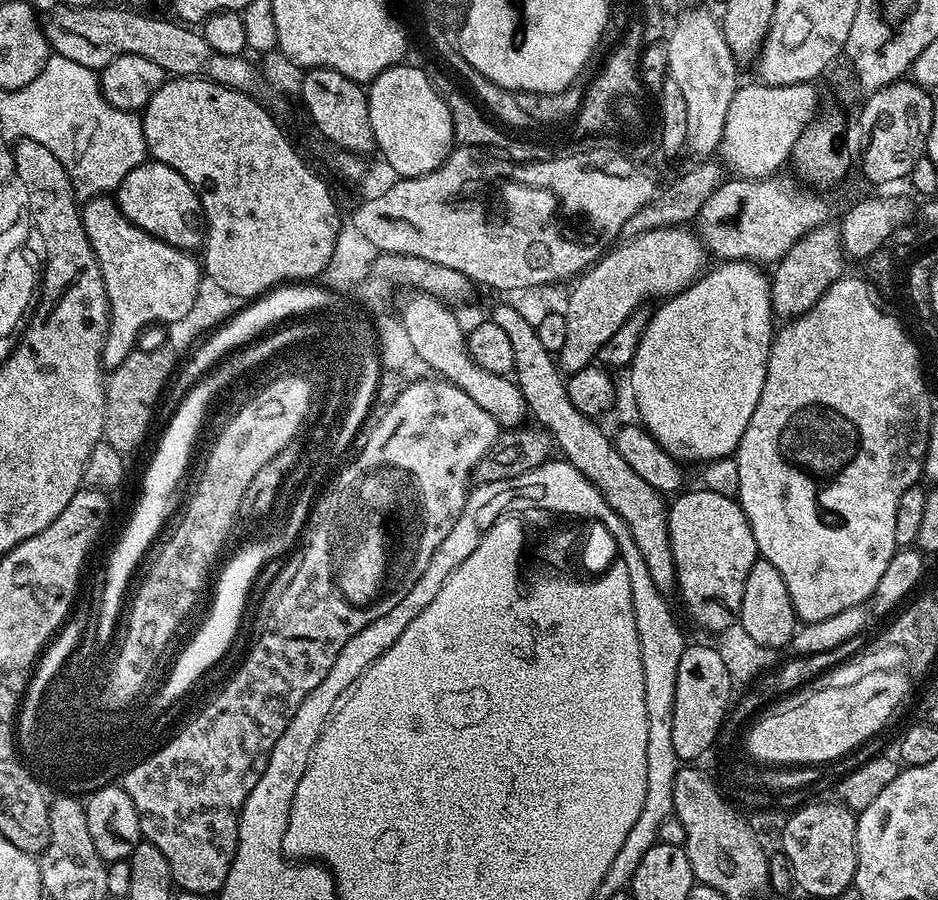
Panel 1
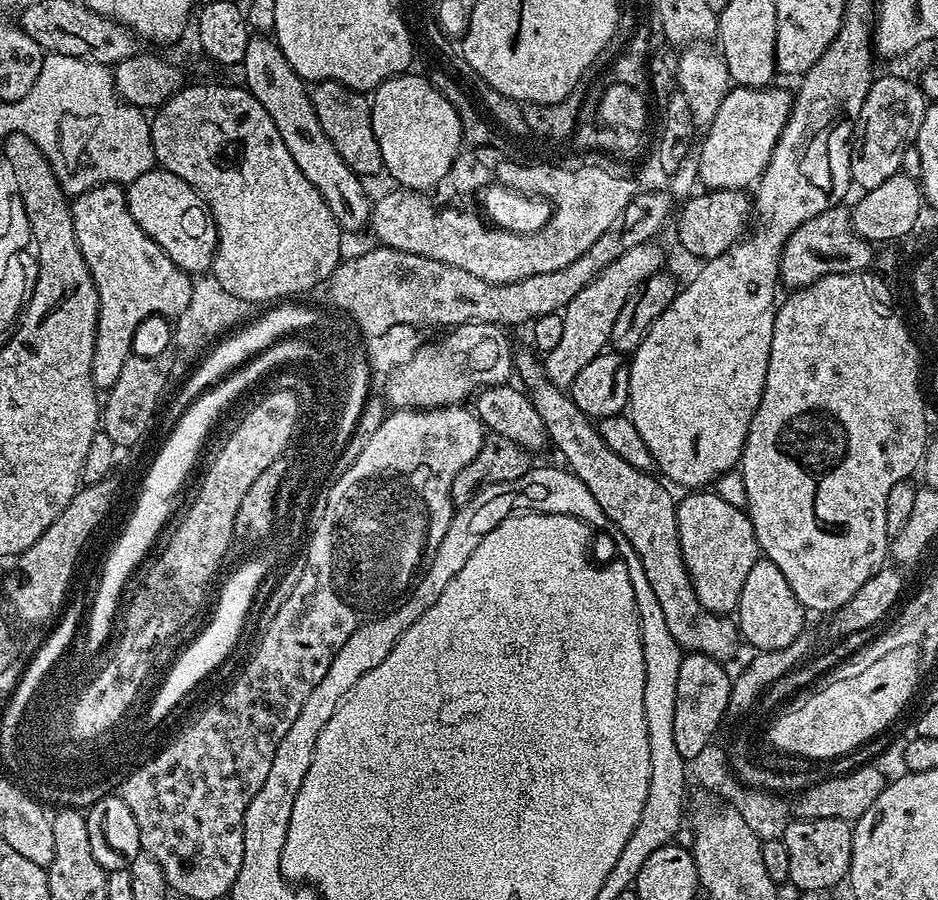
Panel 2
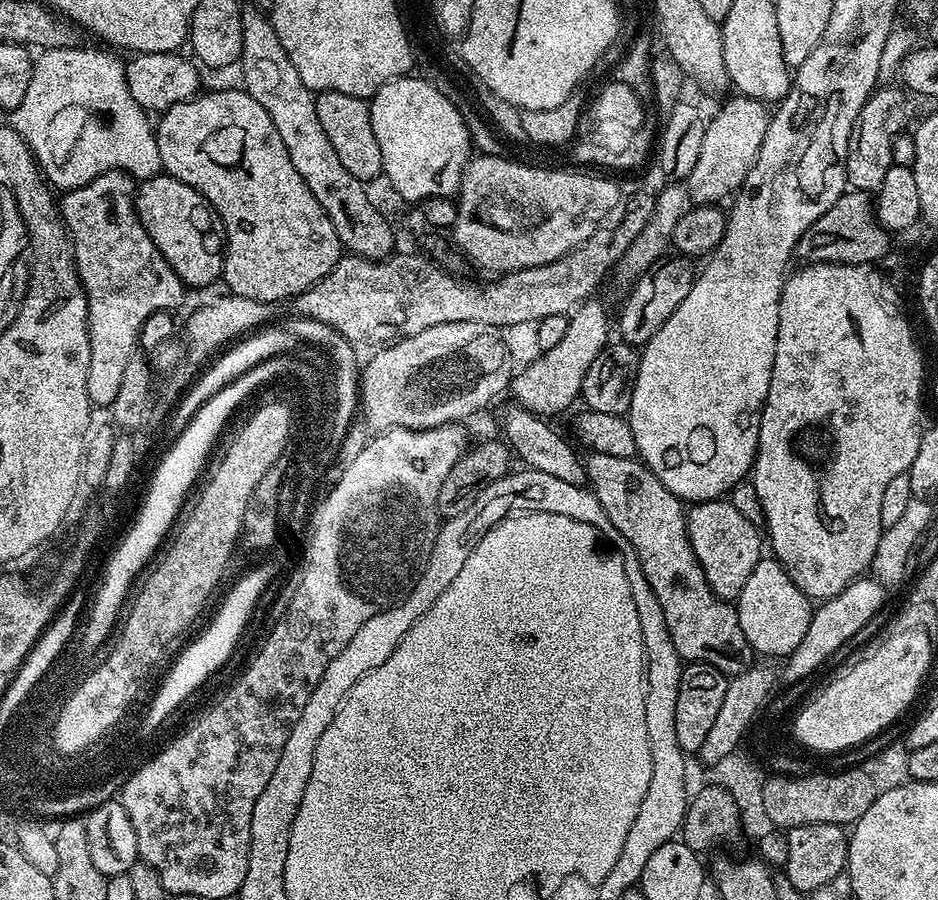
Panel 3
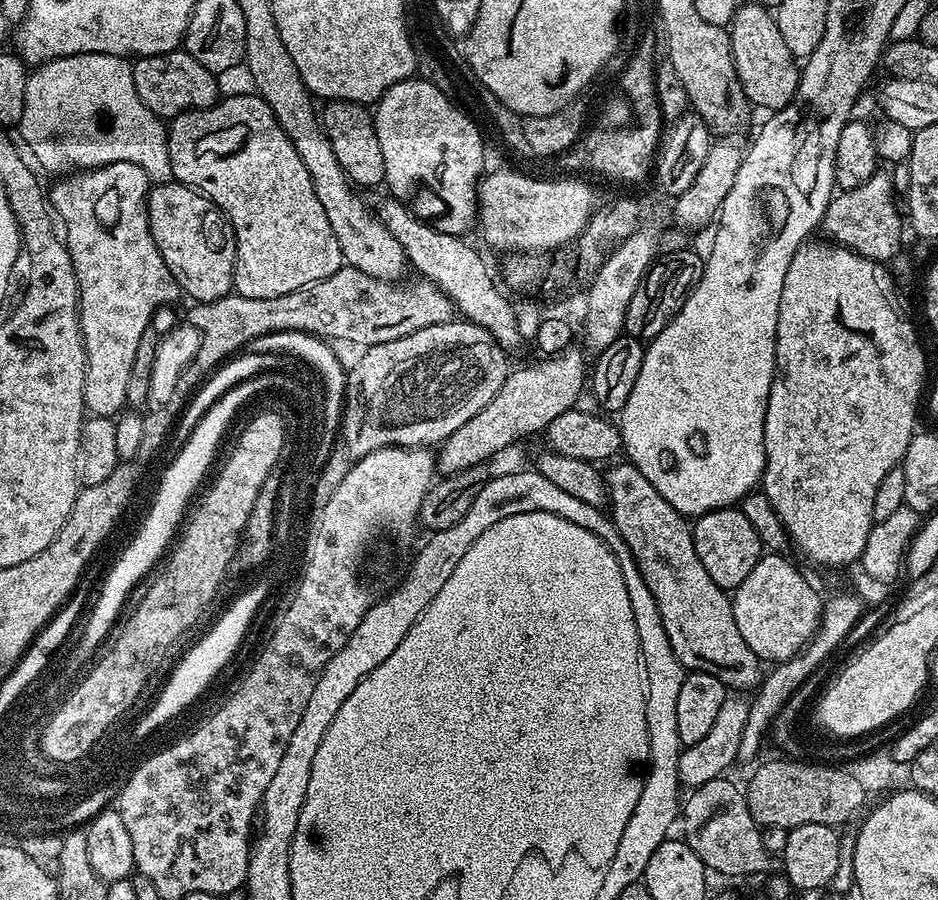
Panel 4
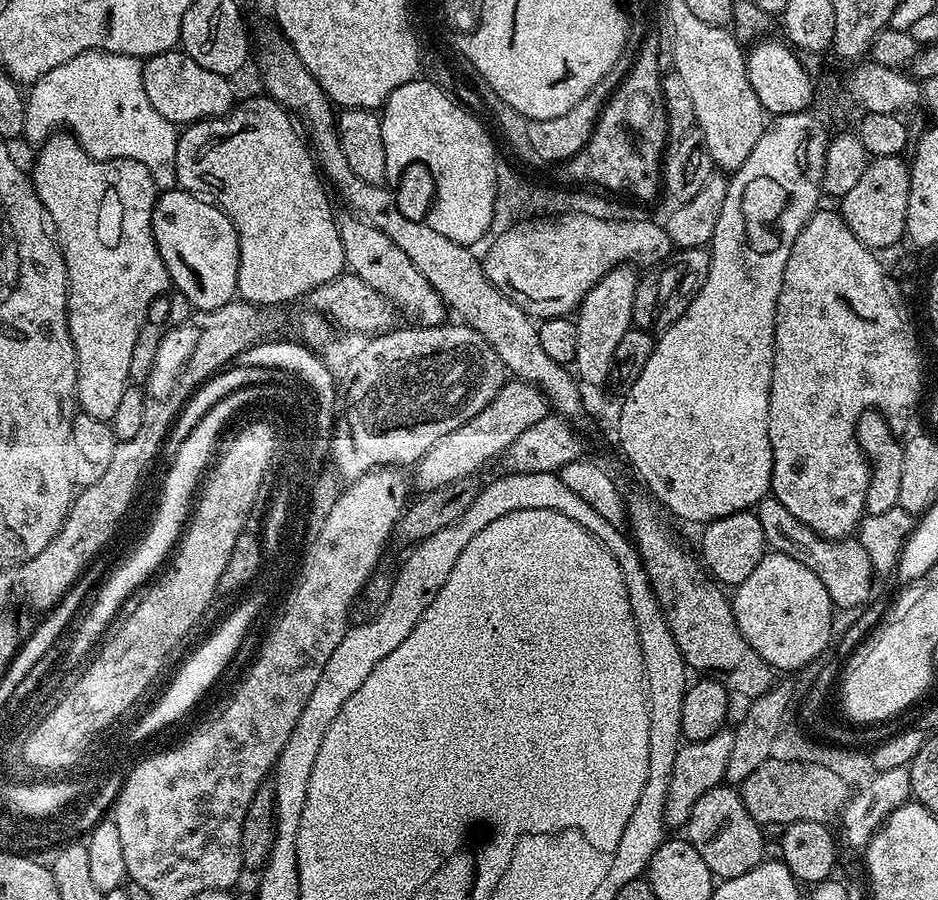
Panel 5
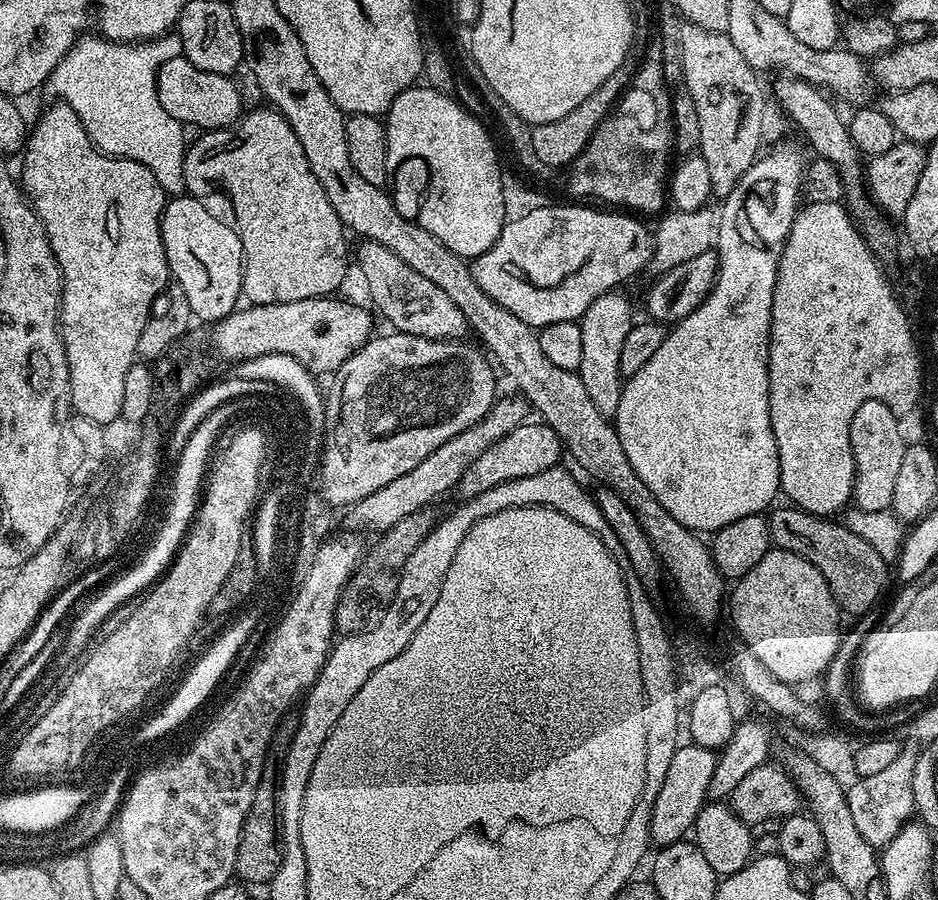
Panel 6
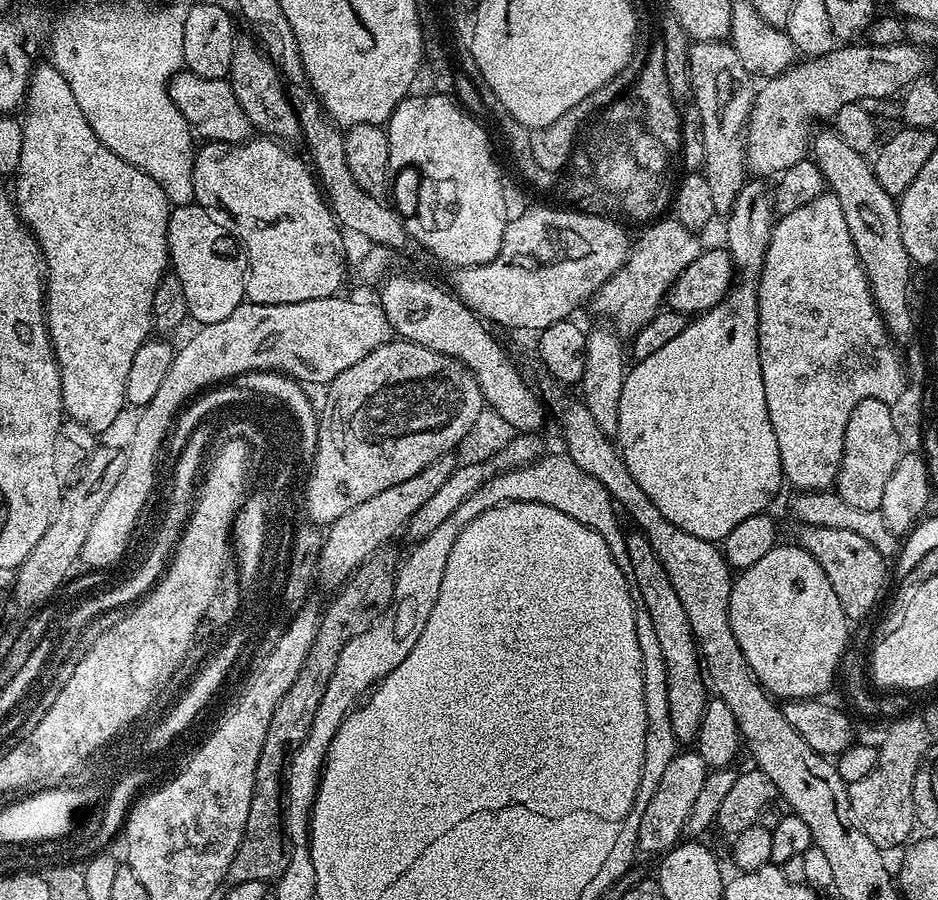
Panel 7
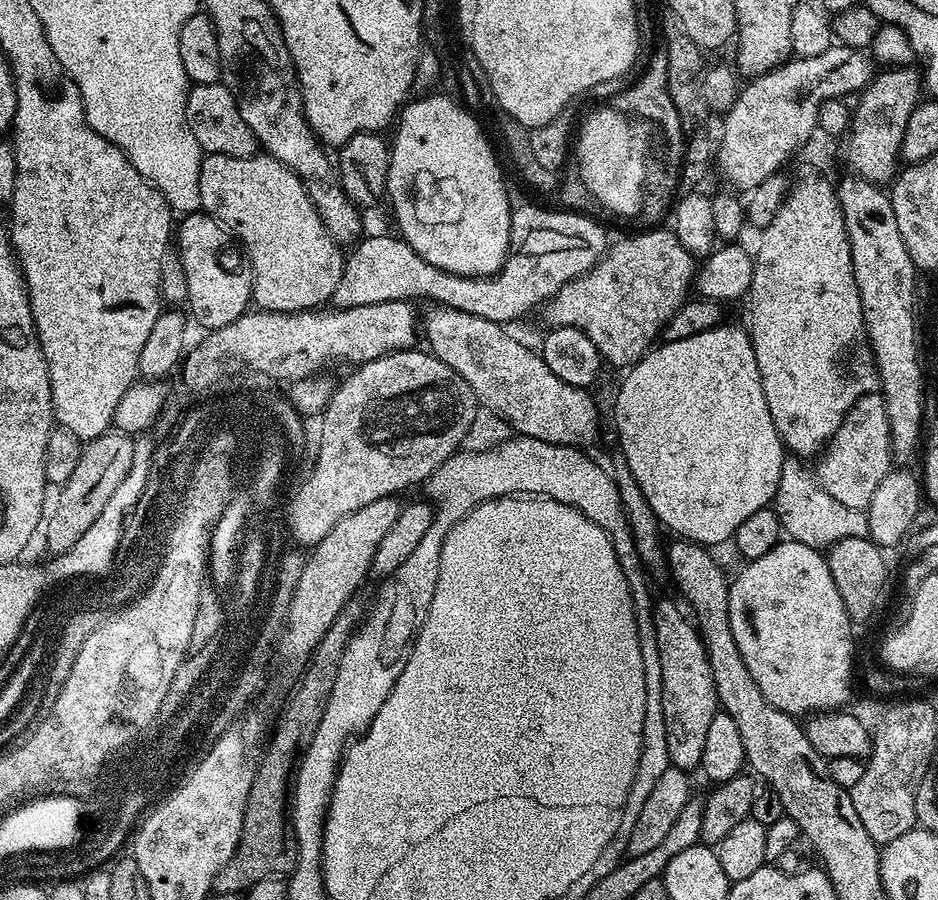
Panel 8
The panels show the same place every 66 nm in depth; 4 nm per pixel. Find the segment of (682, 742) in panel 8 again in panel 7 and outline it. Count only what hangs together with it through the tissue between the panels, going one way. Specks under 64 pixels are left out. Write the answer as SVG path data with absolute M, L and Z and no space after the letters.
M632 530L627 533L626 554L630 554L630 580L635 595L646 602L650 622L654 622L654 630L658 634L658 646L662 646L662 662L666 662L666 690L670 702L670 727L674 730L674 738L678 742L695 741L710 696L706 691L706 676L702 671L700 654L696 651L696 639L688 625L686 610L682 610L682 602L678 602L674 586L670 586L670 578L662 562L658 562L654 546L650 546L643 532Z

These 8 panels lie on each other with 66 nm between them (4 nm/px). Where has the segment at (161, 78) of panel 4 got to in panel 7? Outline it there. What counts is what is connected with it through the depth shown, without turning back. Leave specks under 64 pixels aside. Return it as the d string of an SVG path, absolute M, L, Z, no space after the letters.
M181 70L169 82L168 93L174 106L178 106L178 110L186 118L188 127L201 141L242 144L249 139L248 119L242 106L238 106L238 98L234 98L234 90L227 79L202 78L193 72Z

